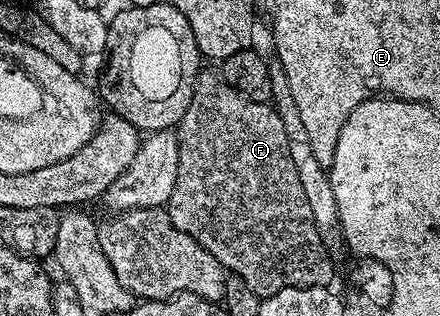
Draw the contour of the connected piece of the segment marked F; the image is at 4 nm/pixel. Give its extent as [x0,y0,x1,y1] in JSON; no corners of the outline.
[167,72,335,299]

